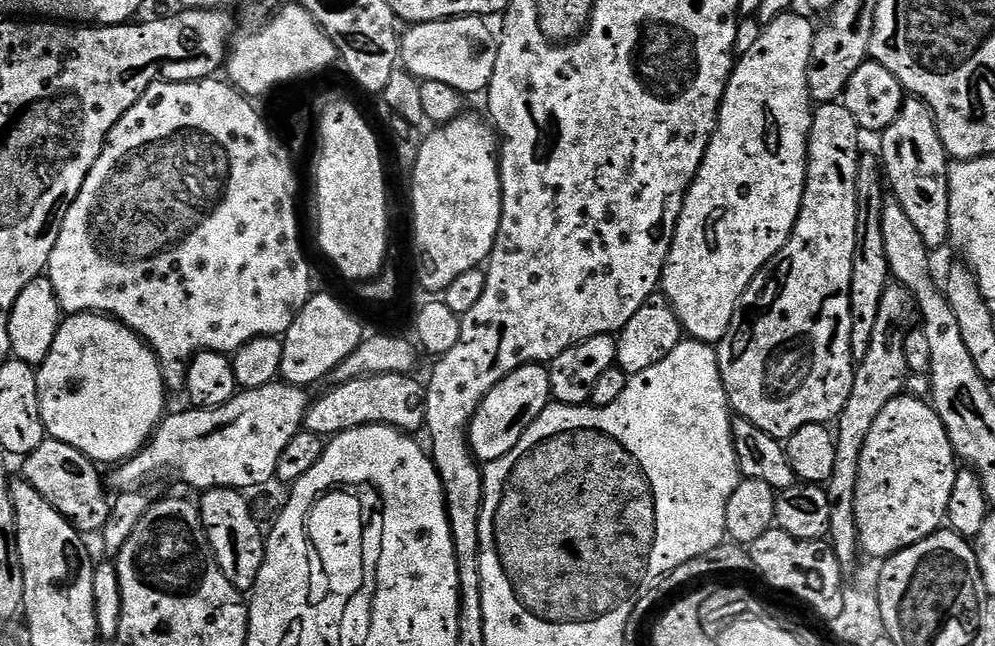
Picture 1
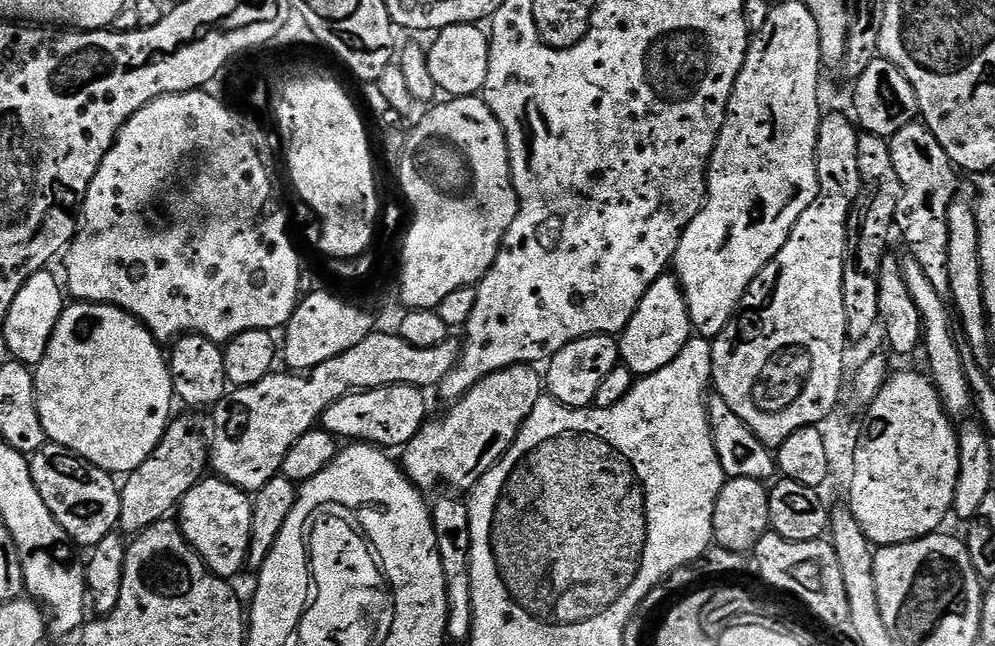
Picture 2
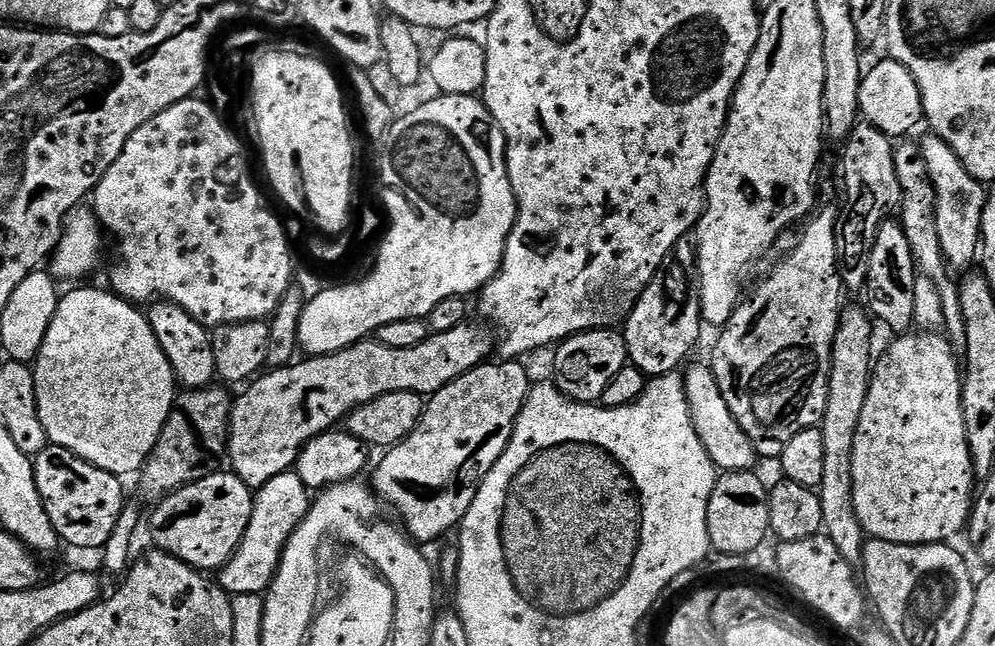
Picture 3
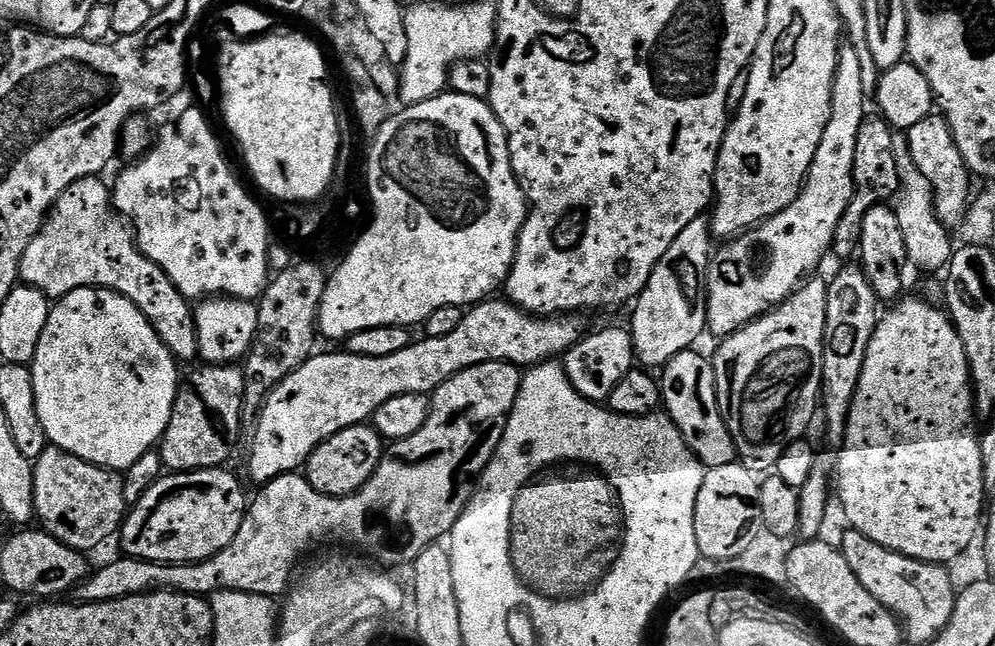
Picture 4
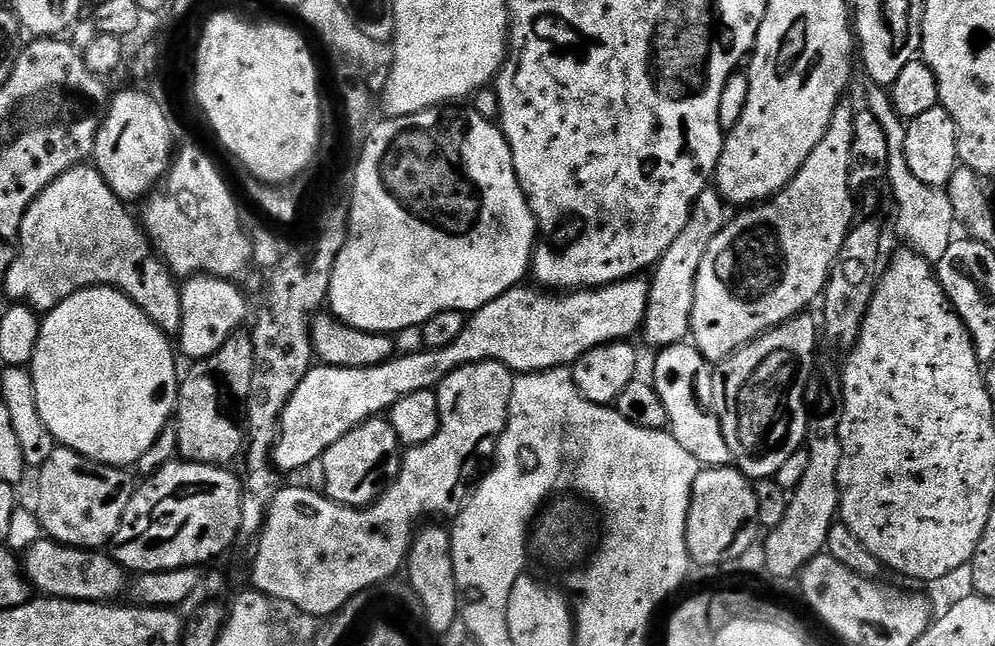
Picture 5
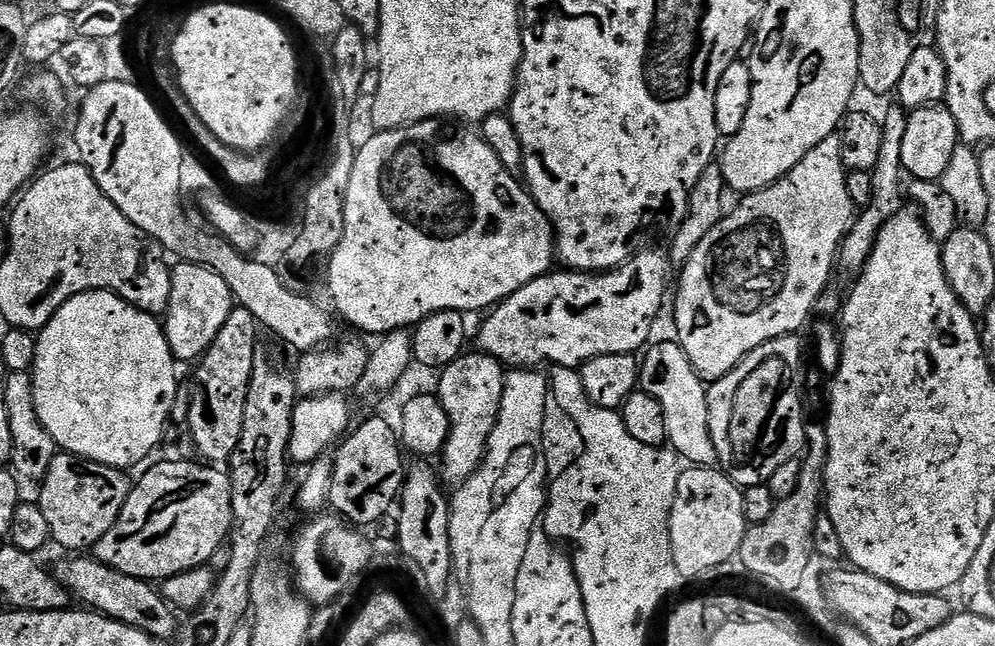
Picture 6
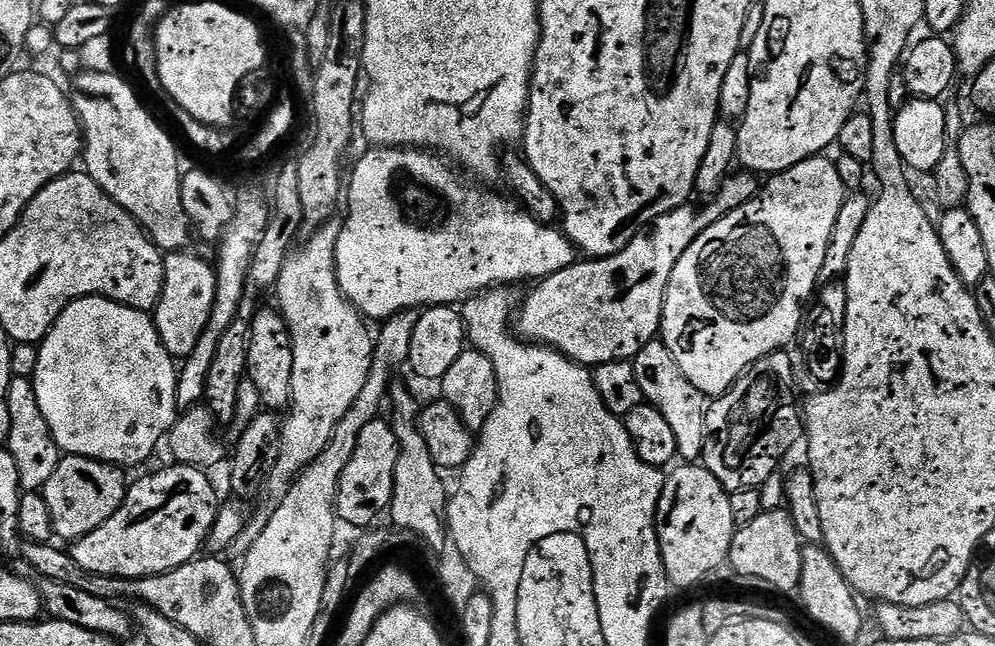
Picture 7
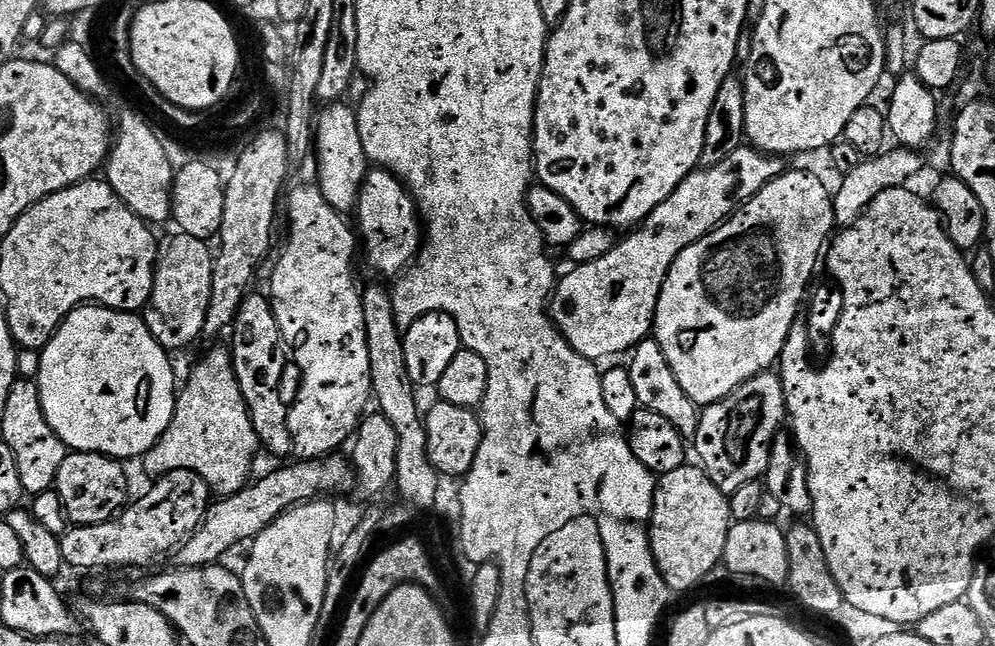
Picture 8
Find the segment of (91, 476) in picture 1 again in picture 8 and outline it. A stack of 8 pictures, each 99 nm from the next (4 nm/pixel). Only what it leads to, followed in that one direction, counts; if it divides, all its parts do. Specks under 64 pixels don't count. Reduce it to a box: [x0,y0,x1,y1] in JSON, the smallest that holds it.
[54,451,129,525]

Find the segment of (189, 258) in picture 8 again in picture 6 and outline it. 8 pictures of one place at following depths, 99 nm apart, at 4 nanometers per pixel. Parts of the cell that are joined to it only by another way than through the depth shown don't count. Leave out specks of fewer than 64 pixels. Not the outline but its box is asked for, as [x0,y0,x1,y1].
[162,263,233,361]

